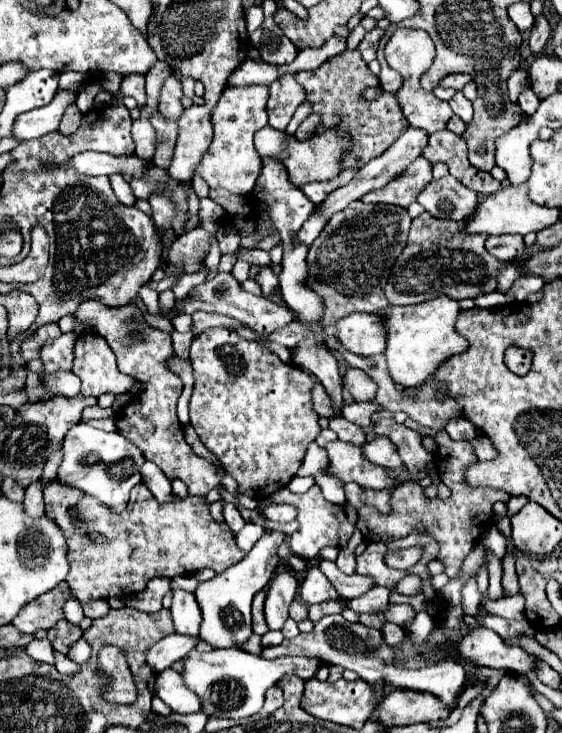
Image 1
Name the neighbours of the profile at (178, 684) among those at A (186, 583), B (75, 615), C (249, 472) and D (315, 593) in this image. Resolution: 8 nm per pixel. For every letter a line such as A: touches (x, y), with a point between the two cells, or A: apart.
A: apart
B: apart
C: apart
D: apart

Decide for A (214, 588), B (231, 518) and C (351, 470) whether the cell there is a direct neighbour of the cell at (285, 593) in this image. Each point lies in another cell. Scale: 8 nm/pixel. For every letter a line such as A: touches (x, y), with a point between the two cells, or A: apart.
A: touches (271, 579)
B: apart
C: apart

